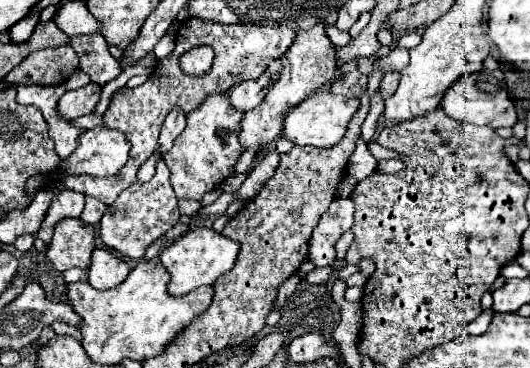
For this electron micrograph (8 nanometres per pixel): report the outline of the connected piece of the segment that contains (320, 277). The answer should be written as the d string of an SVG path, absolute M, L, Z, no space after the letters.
M325 266L325 268L313 268L307 278L305 278L309 284L313 286L321 286L321 284L327 284L331 280L331 268Z

